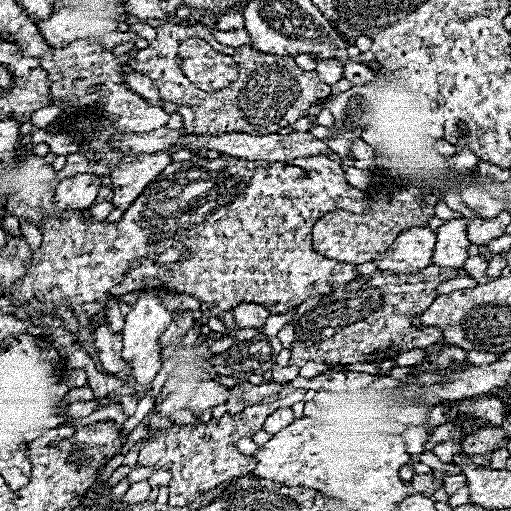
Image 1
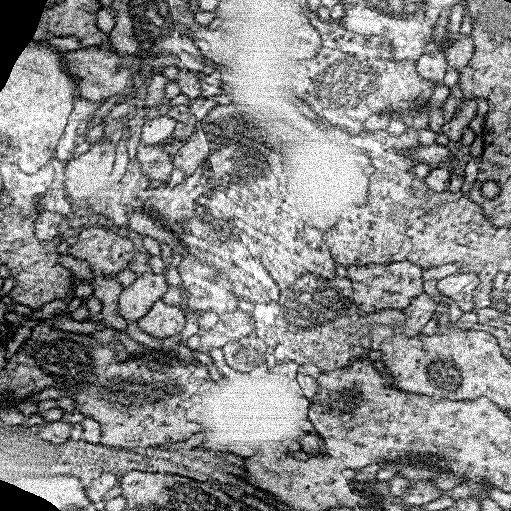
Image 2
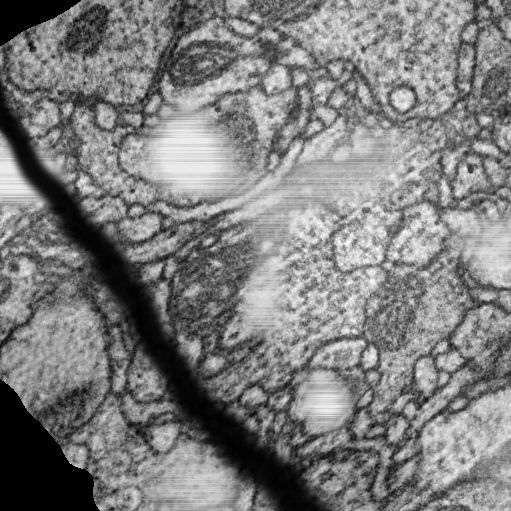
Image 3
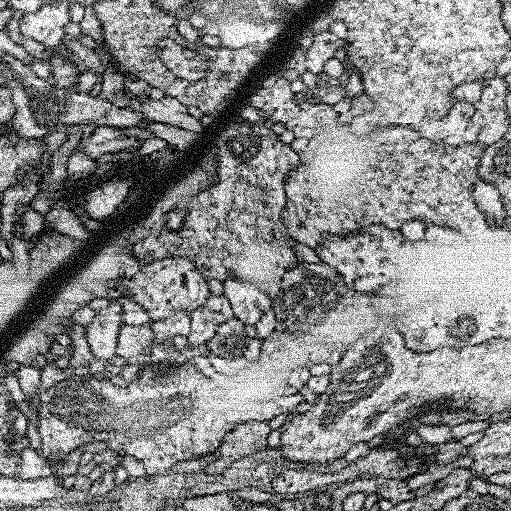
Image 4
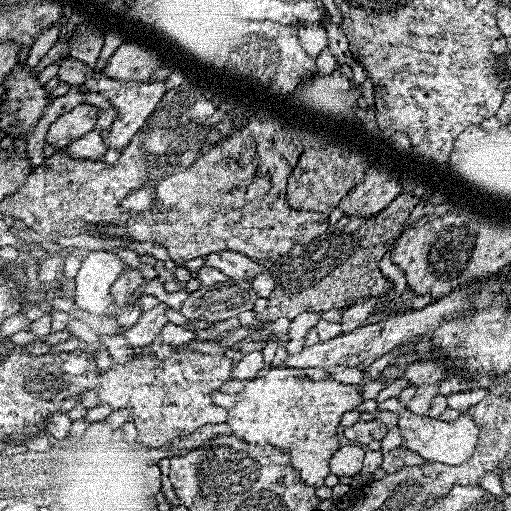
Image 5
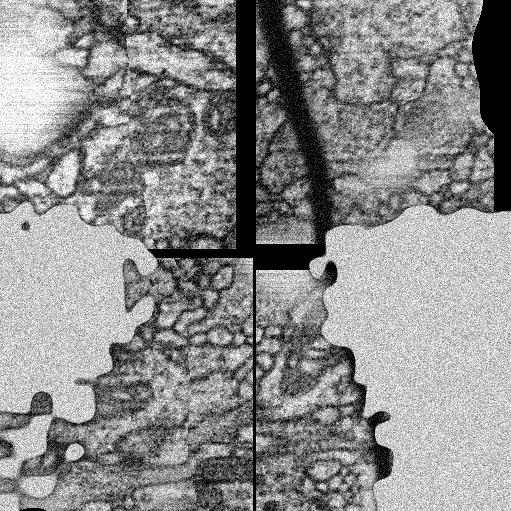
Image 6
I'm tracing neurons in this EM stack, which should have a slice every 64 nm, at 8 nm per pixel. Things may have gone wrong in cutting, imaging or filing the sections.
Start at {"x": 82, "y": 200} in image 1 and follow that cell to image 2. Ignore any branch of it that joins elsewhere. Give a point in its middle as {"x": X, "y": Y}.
{"x": 156, "y": 131}

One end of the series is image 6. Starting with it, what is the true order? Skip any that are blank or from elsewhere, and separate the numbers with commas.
6, 4, 2, 3, 5, 1

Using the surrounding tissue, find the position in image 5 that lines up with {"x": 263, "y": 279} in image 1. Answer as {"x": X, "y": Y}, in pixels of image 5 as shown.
{"x": 236, "y": 230}

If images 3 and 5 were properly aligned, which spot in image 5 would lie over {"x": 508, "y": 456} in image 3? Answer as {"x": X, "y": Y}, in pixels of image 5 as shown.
{"x": 317, "y": 441}

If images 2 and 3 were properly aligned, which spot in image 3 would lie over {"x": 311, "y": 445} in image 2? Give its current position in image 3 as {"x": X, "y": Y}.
{"x": 462, "y": 389}

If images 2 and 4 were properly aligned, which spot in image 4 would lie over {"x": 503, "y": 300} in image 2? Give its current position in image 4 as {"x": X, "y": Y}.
{"x": 501, "y": 229}

